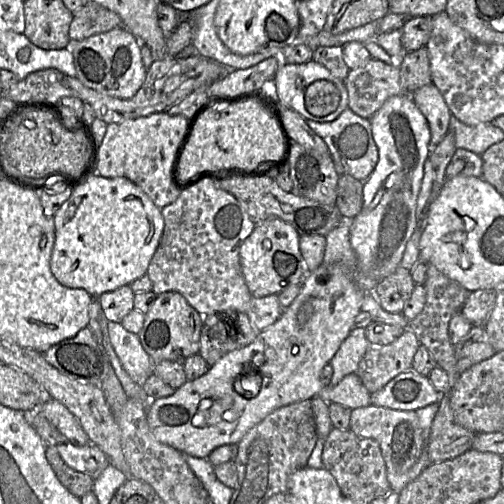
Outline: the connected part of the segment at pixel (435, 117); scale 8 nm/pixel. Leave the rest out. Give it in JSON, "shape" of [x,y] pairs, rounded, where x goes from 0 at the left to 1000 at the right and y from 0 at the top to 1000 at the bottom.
{"shape":[[[851,165],[808,187],[843,230],[853,258],[853,284],[865,290],[889,262],[895,232],[875,185],[859,165]]]}

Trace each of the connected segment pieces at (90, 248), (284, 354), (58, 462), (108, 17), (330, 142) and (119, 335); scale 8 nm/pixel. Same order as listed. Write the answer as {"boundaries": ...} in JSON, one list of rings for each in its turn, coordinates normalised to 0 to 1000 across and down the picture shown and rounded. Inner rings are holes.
{"boundaries":[[[[187,333],[181,337],[177,347],[173,349],[173,367],[171,377],[177,377],[175,385],[167,391],[161,405],[151,405],[151,411],[163,409],[163,431],[161,425],[155,429],[155,456],[163,458],[165,450],[171,454],[169,470],[151,470],[147,474],[149,478],[149,500],[151,504],[151,516],[157,516],[153,520],[153,540],[155,540],[155,554],[151,558],[165,560],[165,562],[179,562],[185,565],[173,565],[167,575],[171,575],[185,591],[196,591],[202,583],[210,579],[222,579],[226,575],[232,575],[234,571],[246,567],[246,565],[258,565],[264,558],[284,550],[288,544],[292,544],[294,528],[298,524],[298,518],[308,504],[321,464],[325,456],[325,433],[319,421],[319,415],[312,411],[304,399],[298,395],[298,391],[268,363],[264,363],[260,357],[248,353],[248,351],[230,351],[230,353],[208,353],[198,347],[194,347],[192,337]]],[[[637,524],[627,536],[617,542],[609,542],[601,554],[597,565],[597,577],[583,597],[567,613],[562,615],[556,631],[536,649],[520,659],[514,659],[506,675],[466,696],[448,698],[446,704],[429,720],[417,726],[415,734],[395,750],[387,754],[371,754],[359,768],[331,788],[300,794],[292,806],[290,825],[294,841],[313,875],[323,881],[335,883],[365,901],[395,907],[413,909],[415,901],[427,889],[446,881],[472,881],[472,877],[498,853],[506,843],[516,839],[528,825],[532,825],[544,813],[591,798],[599,794],[617,794],[623,788],[637,788],[651,800],[663,798],[694,812],[730,806],[736,800],[736,778],[724,768],[714,748],[706,740],[694,740],[687,744],[671,762],[657,766],[653,762],[641,762],[637,756],[637,736],[671,696],[679,679],[688,671],[698,653],[702,651],[702,639],[706,627],[716,619],[716,605],[724,579],[710,571],[702,560],[704,534],[685,530],[681,524]]],[[[93,885],[91,909],[115,952],[141,980],[161,988],[183,976],[188,946],[137,927],[107,885]]],[[[171,4],[161,18],[145,26],[137,75],[147,81],[163,81],[228,56],[244,56],[234,28],[192,6]]],[[[692,212],[655,242],[605,236],[609,248],[635,270],[651,292],[663,325],[675,325],[685,343],[712,359],[726,359],[750,321],[750,296],[738,270],[732,236],[706,228]]],[[[214,641],[216,673],[252,742],[270,760],[282,762],[304,736],[308,718],[286,694],[276,663],[252,657],[242,641]]]]}

